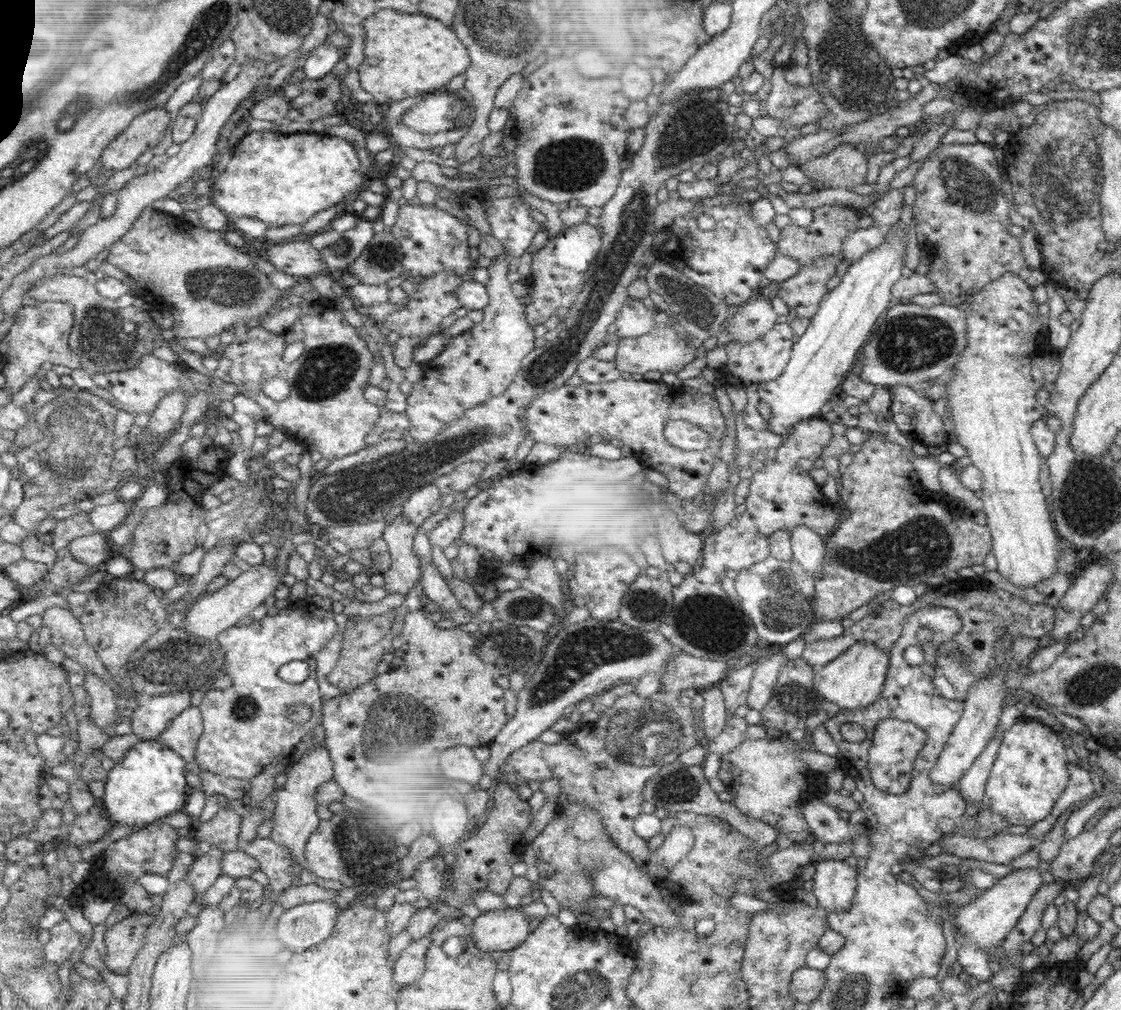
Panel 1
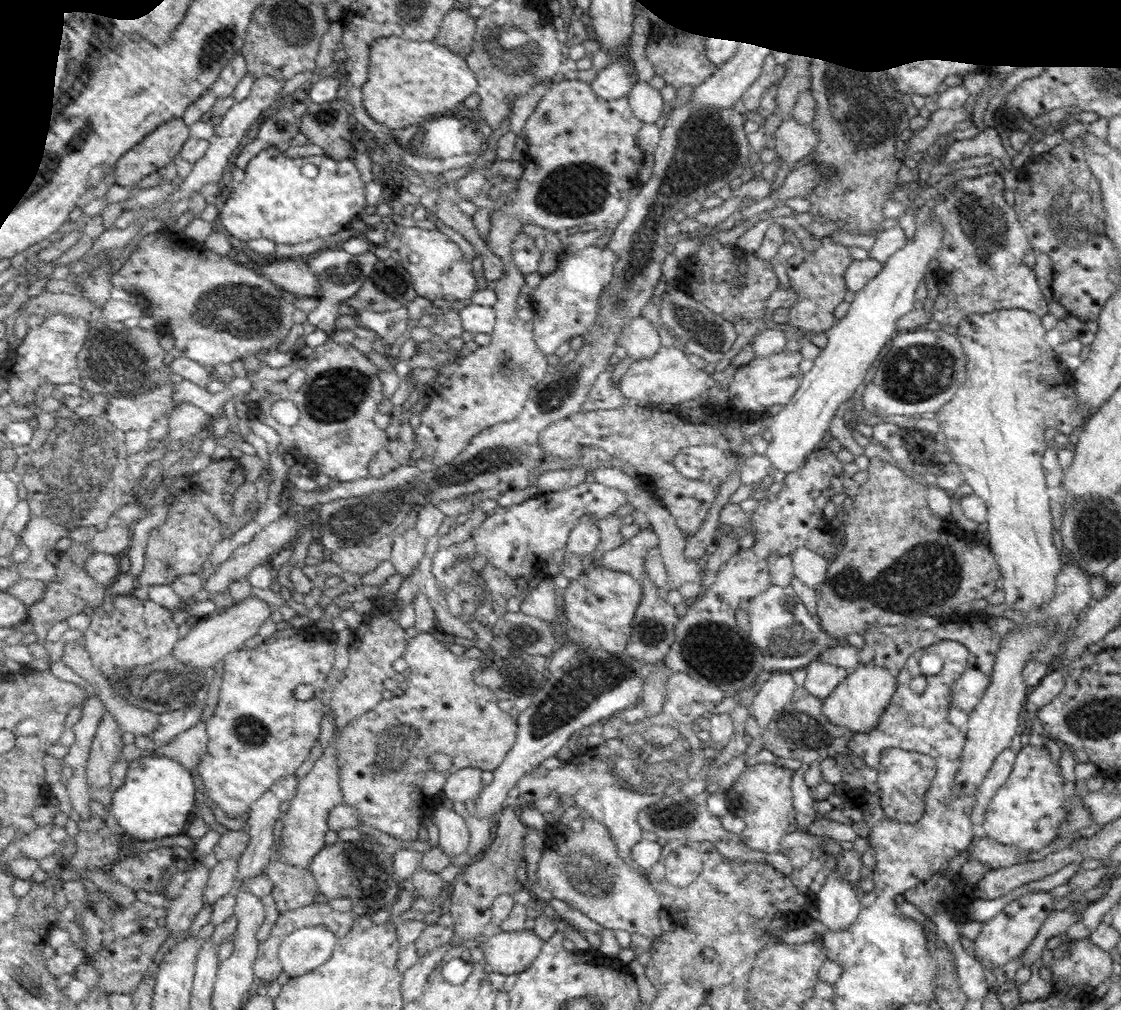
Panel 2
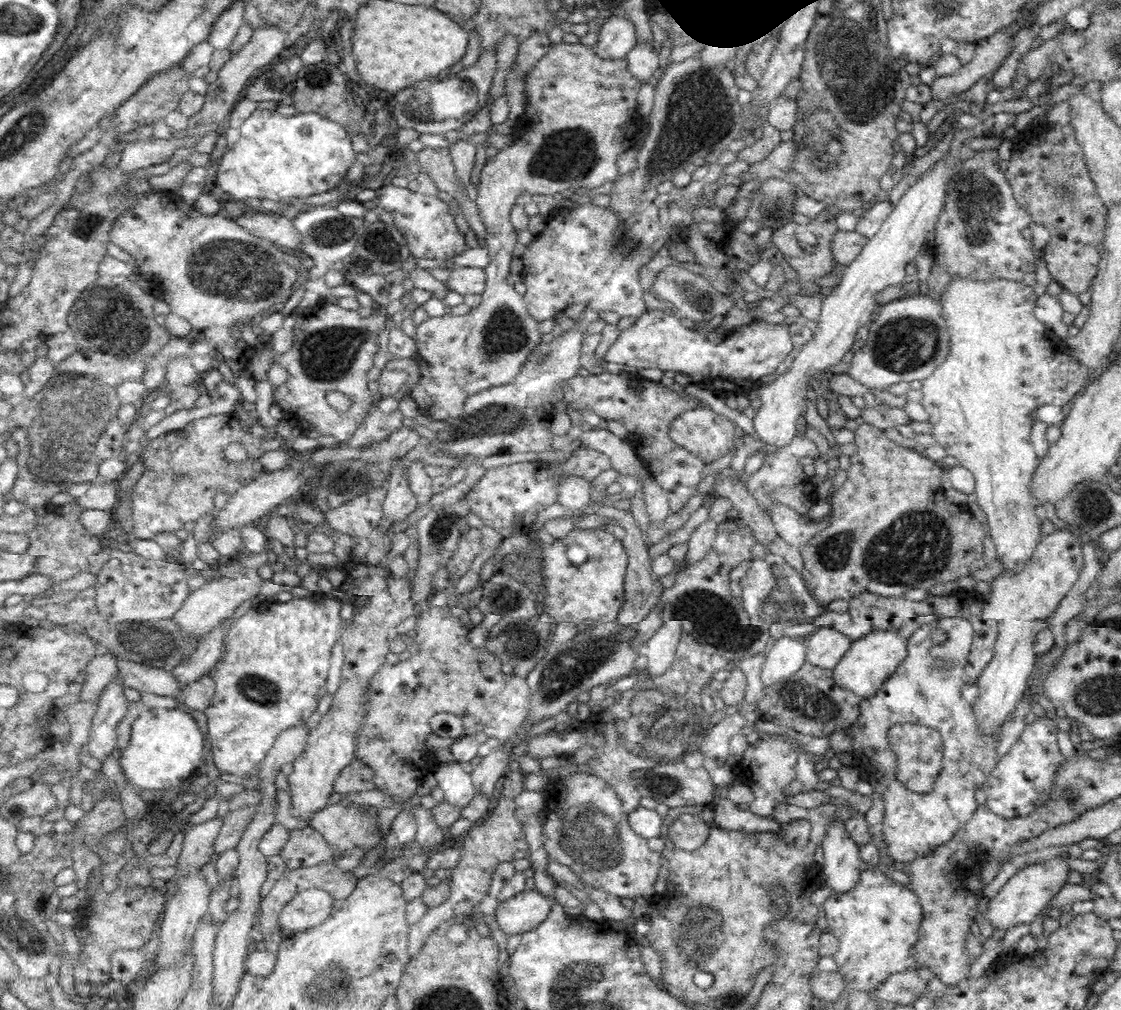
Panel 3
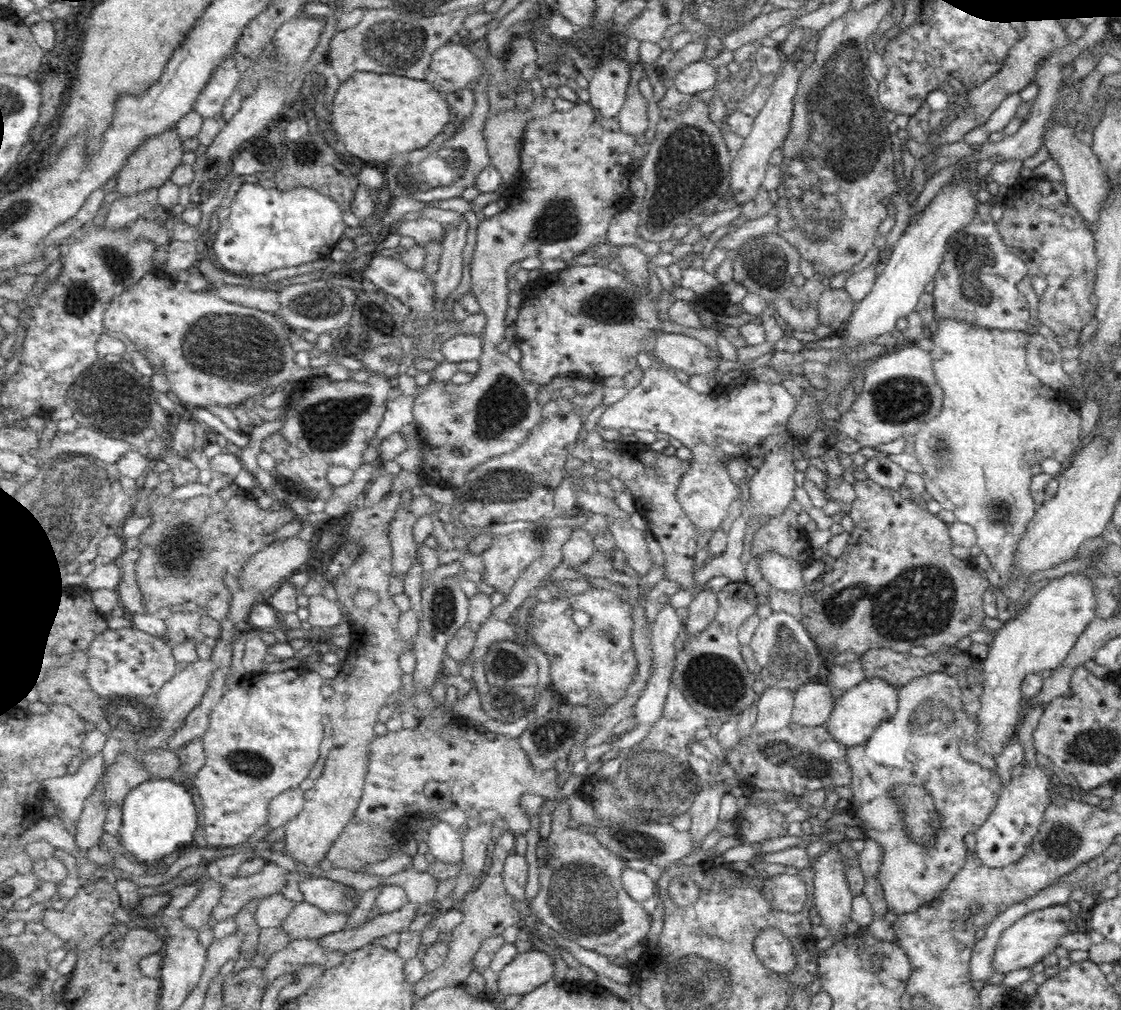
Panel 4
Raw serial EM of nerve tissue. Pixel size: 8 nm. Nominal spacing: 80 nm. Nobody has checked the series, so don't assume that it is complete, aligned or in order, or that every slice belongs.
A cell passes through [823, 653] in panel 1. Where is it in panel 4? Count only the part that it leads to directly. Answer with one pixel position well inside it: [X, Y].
[812, 704]

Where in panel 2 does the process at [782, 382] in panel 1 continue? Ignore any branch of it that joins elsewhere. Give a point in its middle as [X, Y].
[797, 429]

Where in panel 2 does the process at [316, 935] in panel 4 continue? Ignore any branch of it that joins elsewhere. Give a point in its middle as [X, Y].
[295, 887]

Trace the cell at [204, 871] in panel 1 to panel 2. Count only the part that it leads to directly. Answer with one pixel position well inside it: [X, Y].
[224, 880]

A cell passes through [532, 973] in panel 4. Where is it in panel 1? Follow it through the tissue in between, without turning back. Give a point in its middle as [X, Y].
[503, 930]

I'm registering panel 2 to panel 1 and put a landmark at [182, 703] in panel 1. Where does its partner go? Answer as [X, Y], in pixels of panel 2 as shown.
[187, 724]

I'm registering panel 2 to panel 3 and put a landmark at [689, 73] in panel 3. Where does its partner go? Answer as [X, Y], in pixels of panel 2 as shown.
[692, 106]

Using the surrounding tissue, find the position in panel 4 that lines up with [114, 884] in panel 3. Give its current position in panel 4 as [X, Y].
[109, 961]

